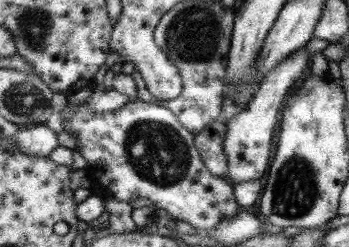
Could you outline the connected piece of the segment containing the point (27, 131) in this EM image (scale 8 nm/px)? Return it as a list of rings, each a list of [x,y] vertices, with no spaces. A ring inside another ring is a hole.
[[[46,124],[23,128],[16,136],[18,146],[25,150],[26,154],[32,156],[51,157],[61,146],[59,142],[59,132],[53,131]]]

